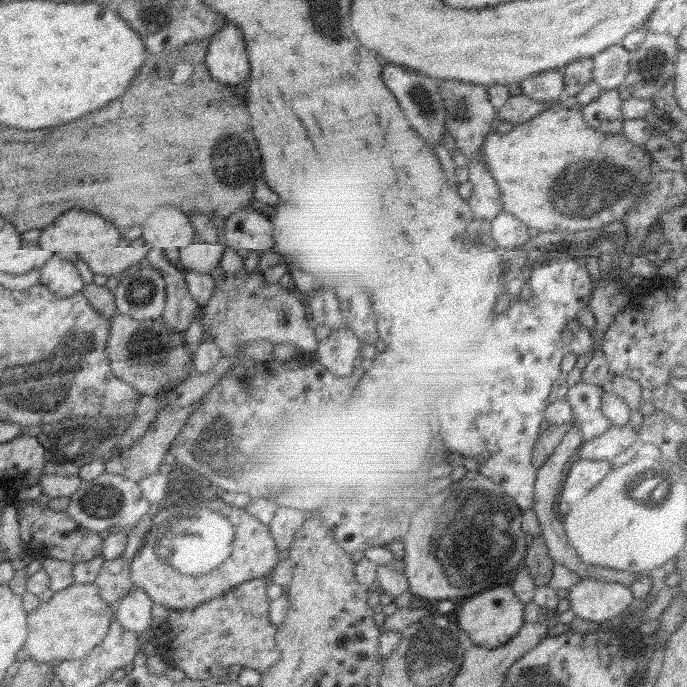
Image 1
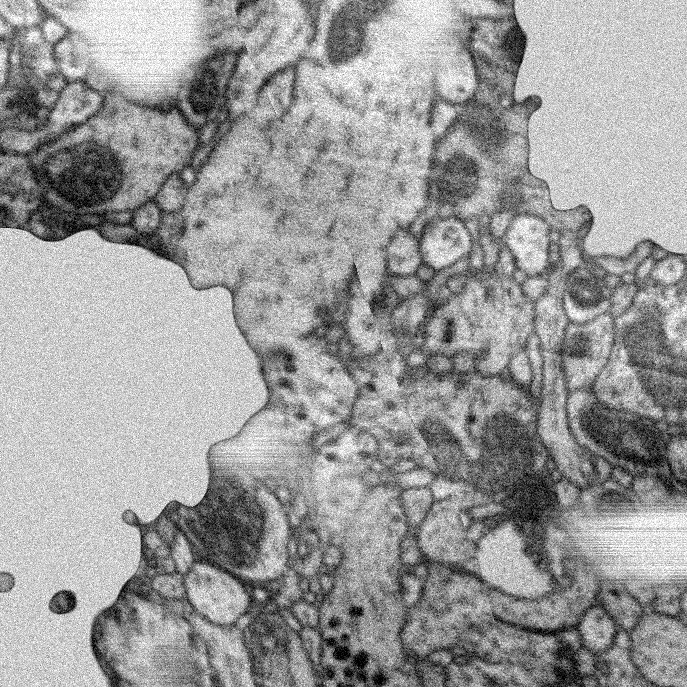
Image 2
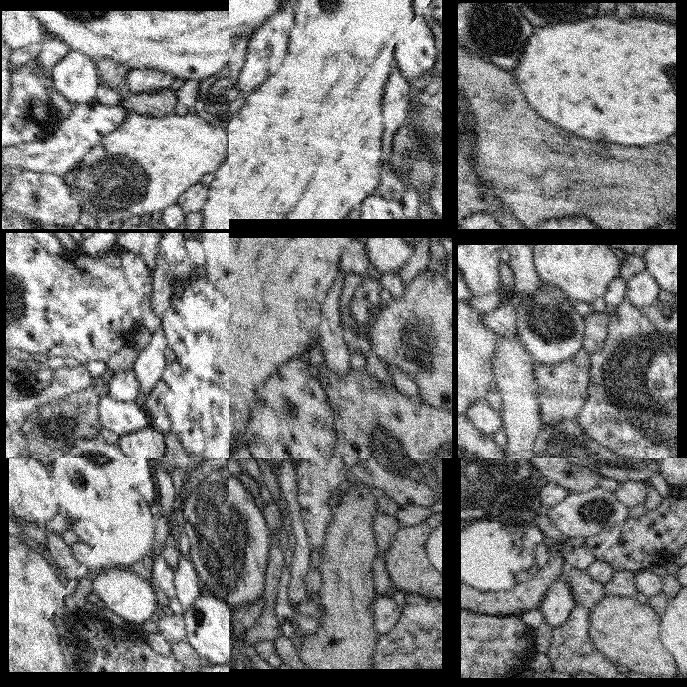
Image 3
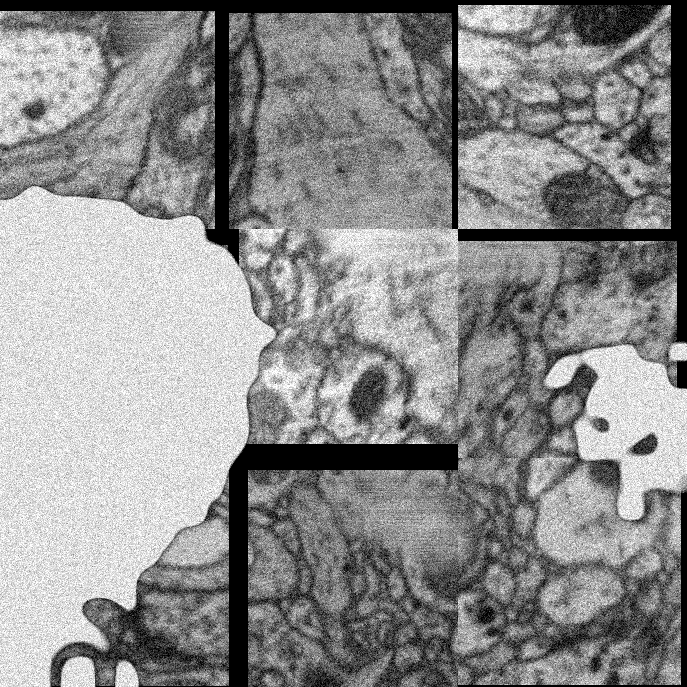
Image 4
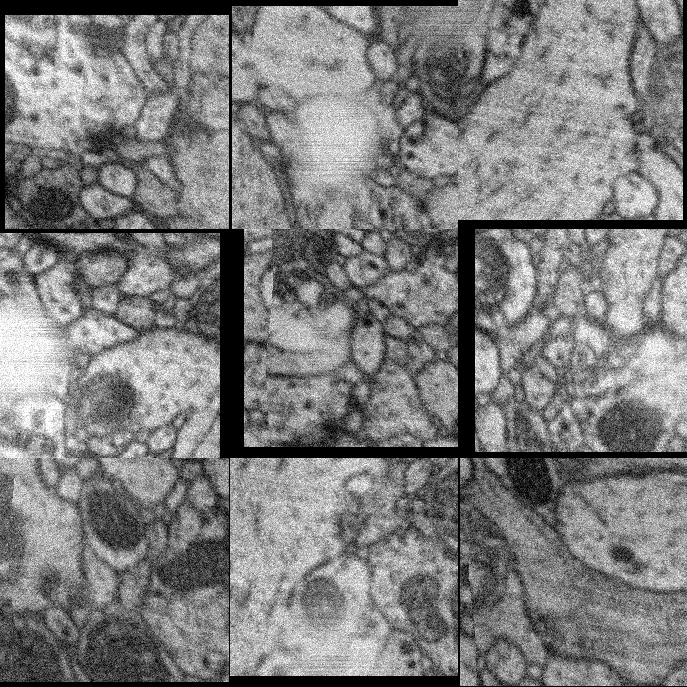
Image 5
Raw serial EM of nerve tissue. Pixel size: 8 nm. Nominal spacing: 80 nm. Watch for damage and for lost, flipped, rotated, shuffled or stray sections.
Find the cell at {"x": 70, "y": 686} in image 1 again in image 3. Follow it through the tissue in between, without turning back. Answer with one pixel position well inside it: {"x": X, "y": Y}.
{"x": 570, "y": 653}

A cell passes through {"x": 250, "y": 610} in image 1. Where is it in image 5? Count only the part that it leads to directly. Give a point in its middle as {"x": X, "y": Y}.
{"x": 627, "y": 432}

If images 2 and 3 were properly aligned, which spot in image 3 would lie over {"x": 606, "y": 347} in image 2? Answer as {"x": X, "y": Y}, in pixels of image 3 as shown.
{"x": 581, "y": 387}

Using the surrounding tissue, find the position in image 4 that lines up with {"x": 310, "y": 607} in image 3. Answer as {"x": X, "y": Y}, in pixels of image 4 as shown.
{"x": 367, "y": 610}

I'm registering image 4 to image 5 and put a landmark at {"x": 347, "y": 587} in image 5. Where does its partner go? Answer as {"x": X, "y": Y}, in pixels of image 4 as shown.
{"x": 342, "y": 388}

